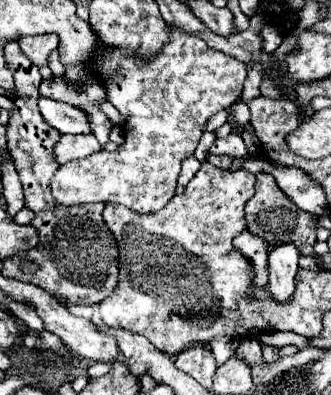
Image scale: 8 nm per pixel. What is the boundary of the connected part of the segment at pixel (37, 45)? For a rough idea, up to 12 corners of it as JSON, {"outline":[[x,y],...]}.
{"outline":[[53,33],[19,37],[21,51],[37,65],[47,67],[59,47]]}

